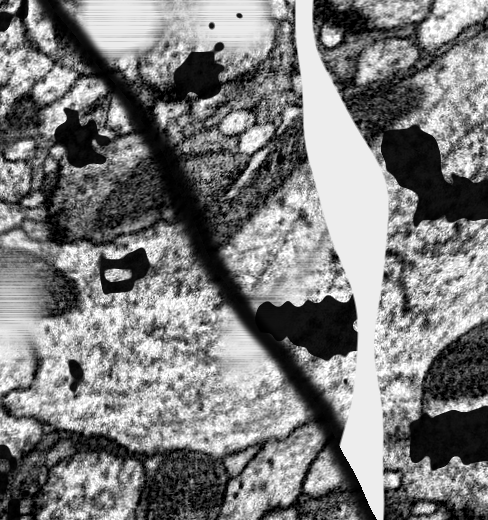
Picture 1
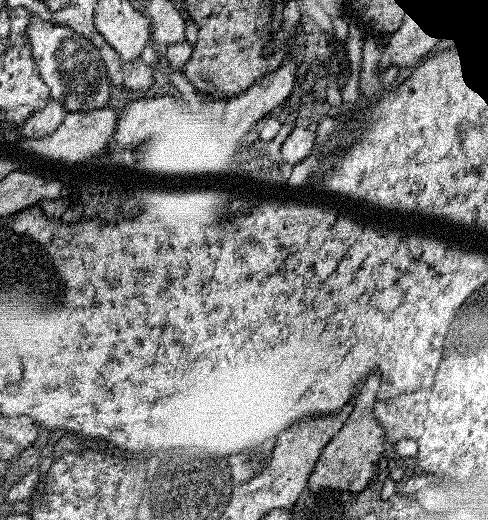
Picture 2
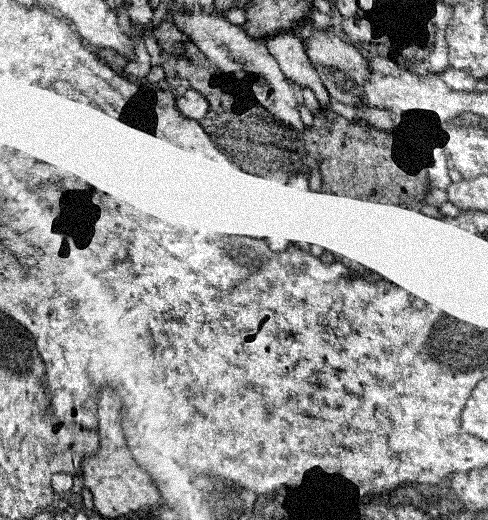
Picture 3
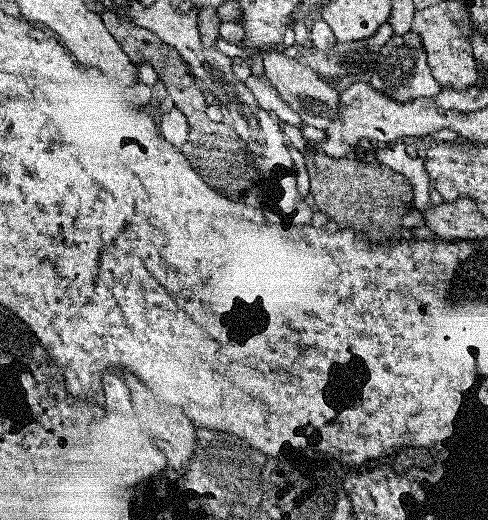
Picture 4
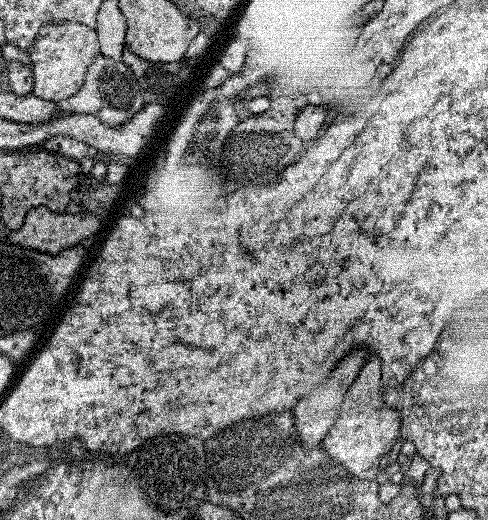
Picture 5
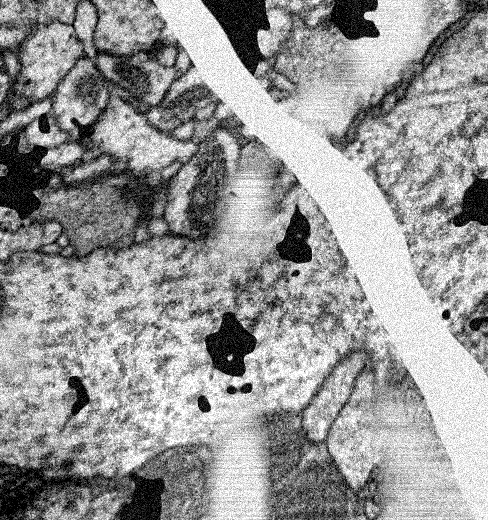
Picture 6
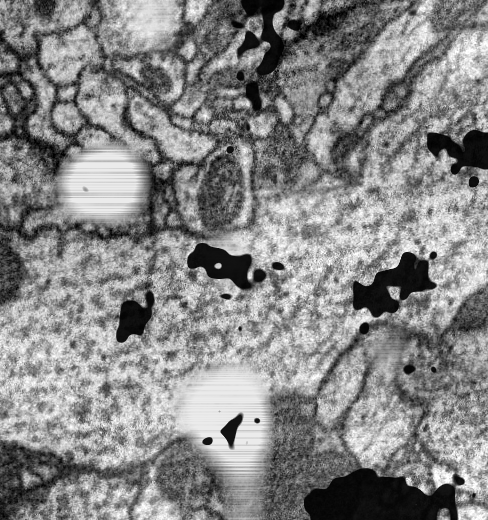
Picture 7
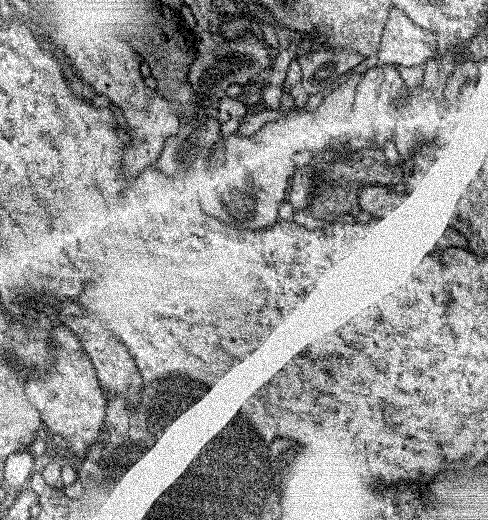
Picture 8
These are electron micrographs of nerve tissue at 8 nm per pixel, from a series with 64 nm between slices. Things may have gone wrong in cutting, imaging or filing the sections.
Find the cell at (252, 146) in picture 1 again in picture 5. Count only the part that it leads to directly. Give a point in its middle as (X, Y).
(311, 119)

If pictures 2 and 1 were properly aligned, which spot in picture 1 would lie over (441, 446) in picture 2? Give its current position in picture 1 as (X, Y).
(430, 475)

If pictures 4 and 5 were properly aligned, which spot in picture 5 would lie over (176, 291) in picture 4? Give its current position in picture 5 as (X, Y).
(300, 283)

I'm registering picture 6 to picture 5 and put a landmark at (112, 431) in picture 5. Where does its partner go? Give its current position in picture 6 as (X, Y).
(111, 452)

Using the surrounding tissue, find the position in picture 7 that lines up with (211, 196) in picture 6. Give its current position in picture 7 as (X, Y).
(220, 190)

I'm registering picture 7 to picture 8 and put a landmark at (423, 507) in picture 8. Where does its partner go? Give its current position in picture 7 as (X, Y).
(68, 491)

